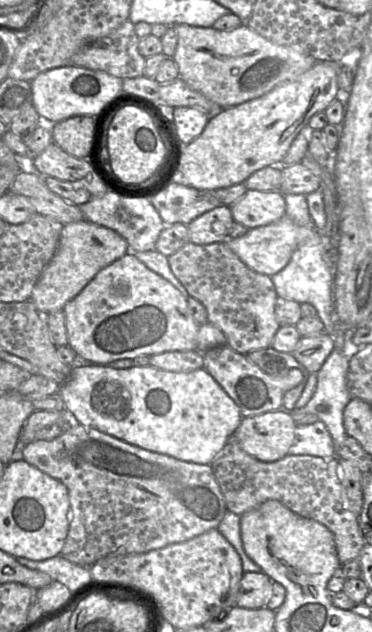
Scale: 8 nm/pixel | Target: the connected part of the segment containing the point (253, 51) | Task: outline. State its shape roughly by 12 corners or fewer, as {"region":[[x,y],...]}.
{"region":[[246,23],[174,27],[179,78],[222,109],[317,62]]}

